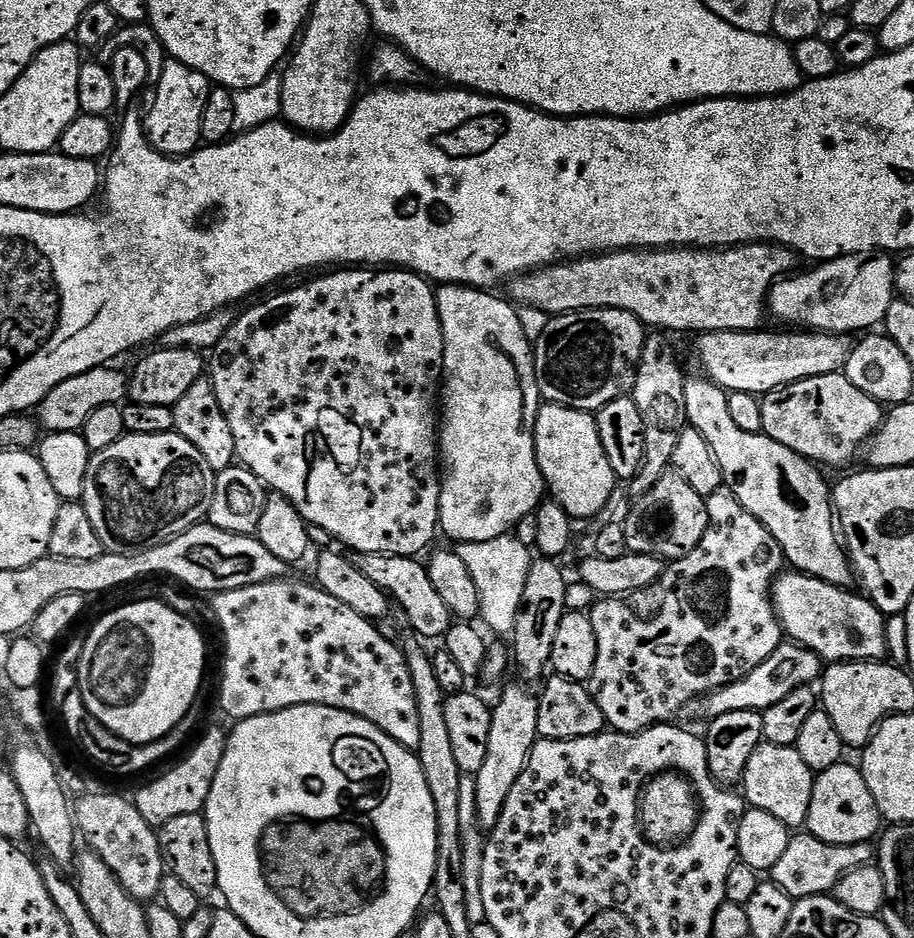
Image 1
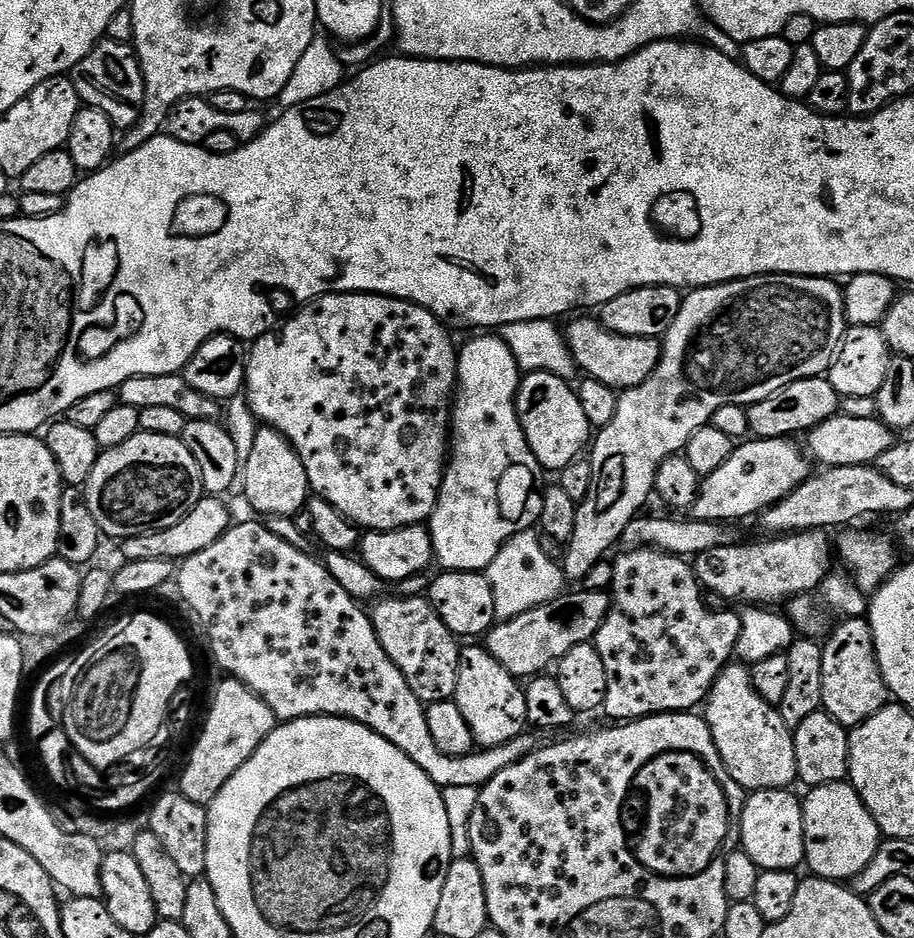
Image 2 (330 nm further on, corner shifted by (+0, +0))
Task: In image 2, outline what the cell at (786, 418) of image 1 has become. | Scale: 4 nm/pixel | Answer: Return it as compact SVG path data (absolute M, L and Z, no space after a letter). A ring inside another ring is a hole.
M811 376L798 382L790 382L790 386L770 394L770 398L747 405L748 431L753 437L762 440L792 438L795 437L795 432L807 434L840 412L841 399L832 383L824 376Z

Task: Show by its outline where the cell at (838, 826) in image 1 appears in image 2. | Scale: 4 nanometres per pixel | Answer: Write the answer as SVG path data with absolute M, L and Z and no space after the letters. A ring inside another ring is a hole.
M851 783L823 784L803 797L804 864L811 875L822 880L851 882L874 858L882 843L878 822Z

